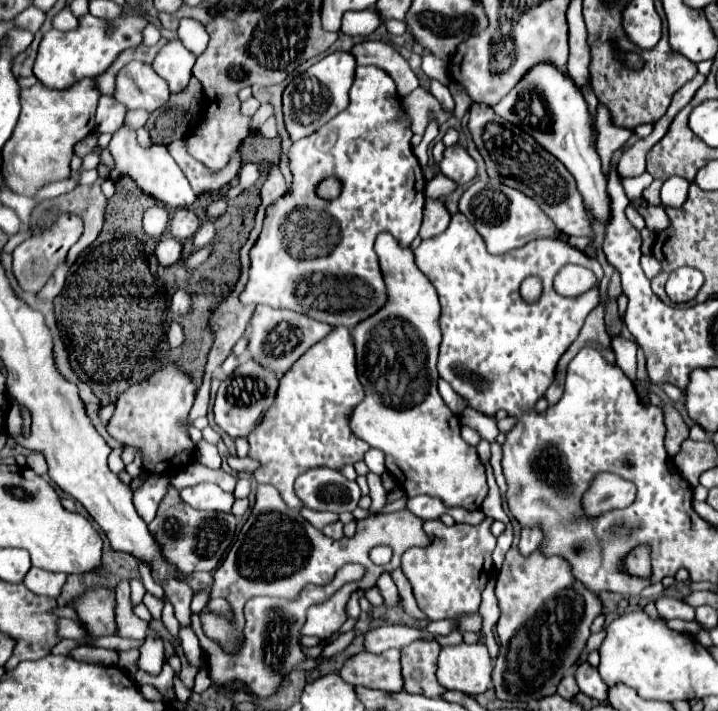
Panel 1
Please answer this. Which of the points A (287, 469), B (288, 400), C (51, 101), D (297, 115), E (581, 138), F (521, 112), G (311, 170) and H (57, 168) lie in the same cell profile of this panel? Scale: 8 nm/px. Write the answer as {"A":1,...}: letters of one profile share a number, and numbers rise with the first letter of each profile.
{"A":1,"B":1,"C":2,"D":3,"E":4,"F":4,"G":5,"H":2}

